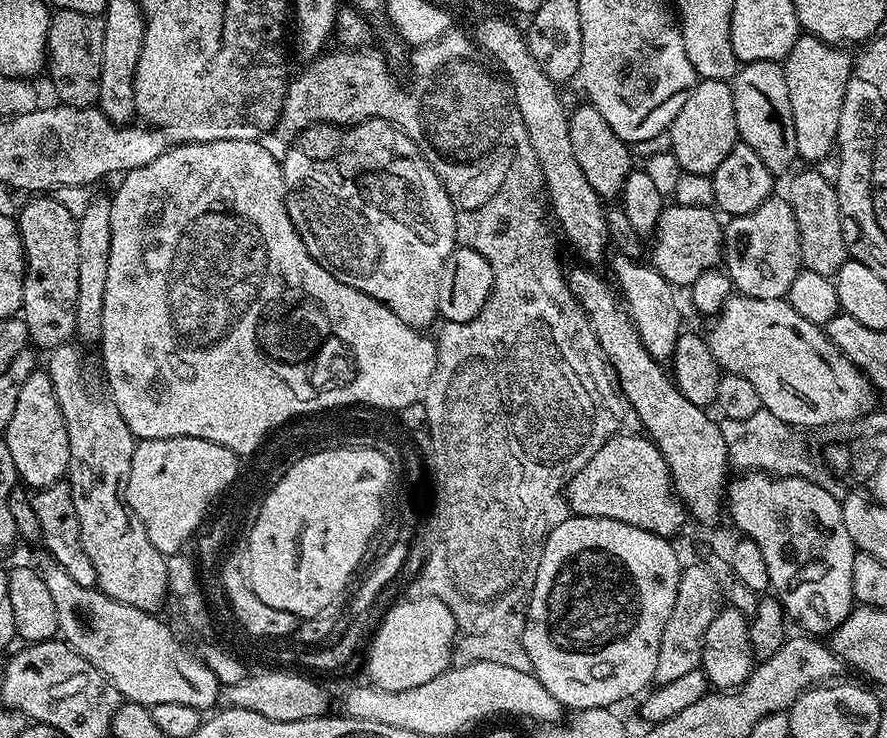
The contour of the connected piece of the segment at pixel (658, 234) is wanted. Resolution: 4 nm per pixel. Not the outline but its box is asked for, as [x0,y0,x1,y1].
[650,203,724,289]

